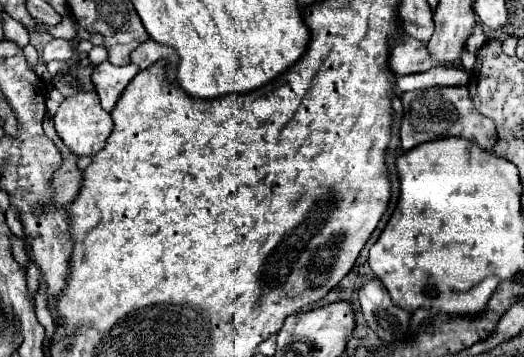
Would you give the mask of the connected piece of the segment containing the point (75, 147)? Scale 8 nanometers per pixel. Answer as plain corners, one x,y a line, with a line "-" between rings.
92,91
92,93
76,93
76,95
64,99
58,113
54,115
54,127
56,127
56,133
60,135
60,139
64,141
64,145
76,157
92,157
104,149
114,123
112,123
110,113
106,113
100,107
98,95

